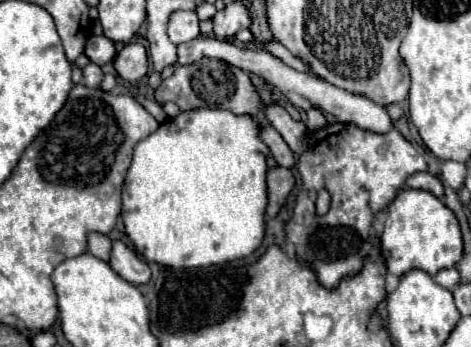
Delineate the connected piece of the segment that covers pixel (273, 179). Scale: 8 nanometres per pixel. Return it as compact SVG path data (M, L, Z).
M273 168L267 174L267 188L269 188L269 206L267 206L267 214L275 216L279 212L279 208L285 204L287 196L291 194L295 186L295 178L291 174L291 170L285 168Z

